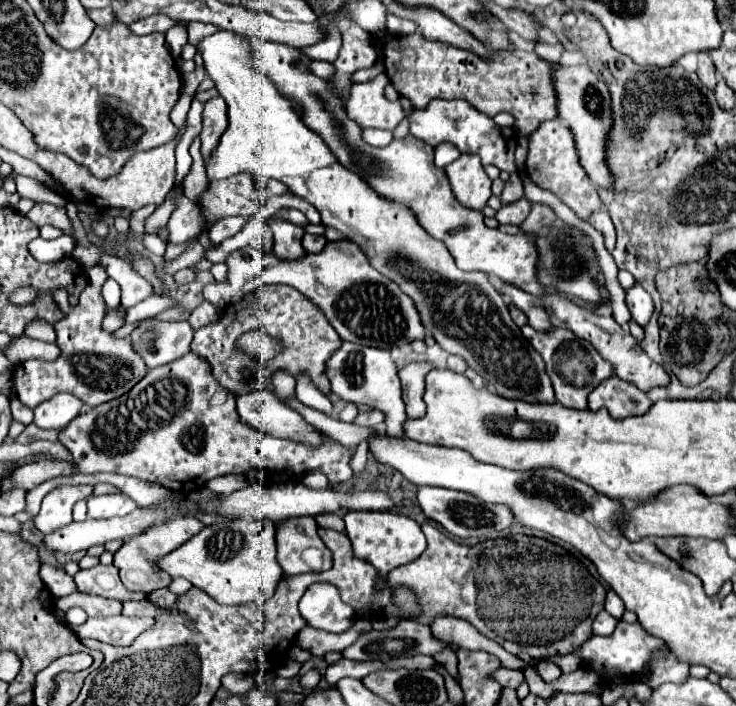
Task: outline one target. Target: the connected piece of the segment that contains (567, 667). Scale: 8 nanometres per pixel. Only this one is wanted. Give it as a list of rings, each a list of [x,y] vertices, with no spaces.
[[[572,653],[572,655],[564,655],[564,657],[554,657],[552,661],[558,663],[560,669],[562,669],[564,673],[570,673],[572,669],[578,669],[578,667],[582,665],[582,659],[576,657],[576,653]]]

